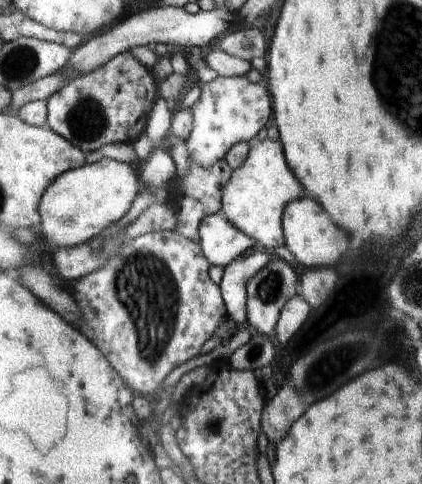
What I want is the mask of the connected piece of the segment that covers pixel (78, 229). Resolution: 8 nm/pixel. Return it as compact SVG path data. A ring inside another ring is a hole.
M104 156L95 163L86 163L58 175L43 192L39 202L40 225L46 250L75 247L88 242L101 231L117 224L141 191L137 166Z

